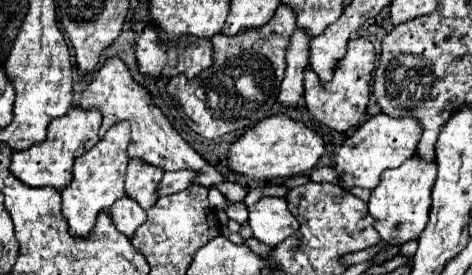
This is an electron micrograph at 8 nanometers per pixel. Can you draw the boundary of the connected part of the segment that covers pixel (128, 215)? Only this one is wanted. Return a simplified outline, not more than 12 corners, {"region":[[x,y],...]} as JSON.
{"region":[[129,196],[119,198],[109,214],[125,236],[133,236],[147,218]]}

